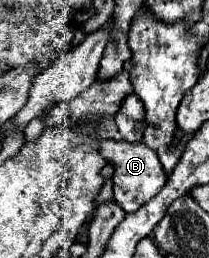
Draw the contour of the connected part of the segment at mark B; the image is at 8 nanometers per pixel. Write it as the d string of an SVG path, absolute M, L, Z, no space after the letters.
M101 140L99 152L109 164L115 166L113 174L113 196L123 206L125 212L135 212L139 206L143 206L147 200L151 200L167 182L167 174L163 172L163 166L157 158L157 152L147 148L143 142L127 142L127 140Z

